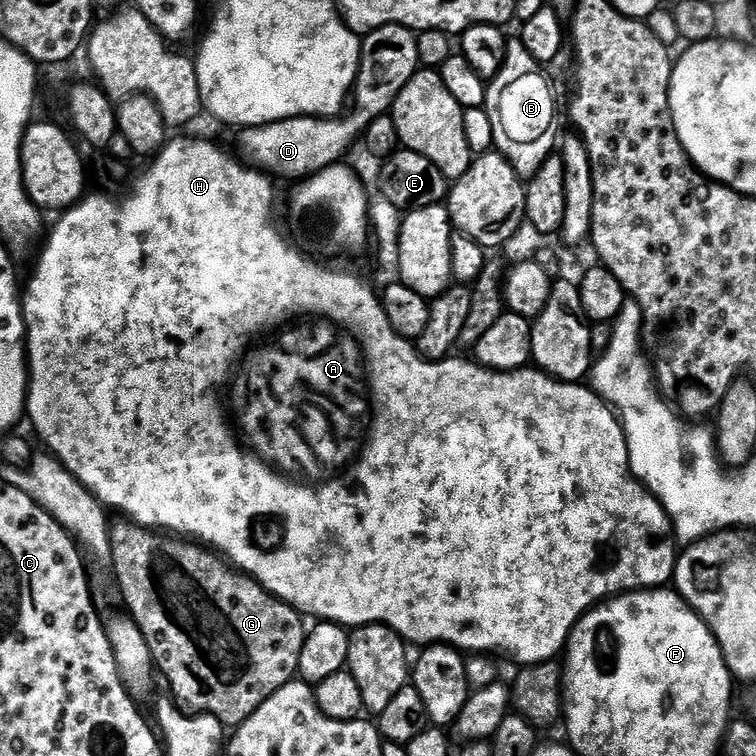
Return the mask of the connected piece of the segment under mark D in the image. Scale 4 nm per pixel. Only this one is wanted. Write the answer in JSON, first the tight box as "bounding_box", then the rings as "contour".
{"bounding_box":[239,24,420,182],"contour":[[[387,24],[385,28],[367,33],[362,40],[366,74],[361,75],[358,81],[360,104],[364,108],[358,109],[353,116],[348,116],[345,120],[298,116],[275,121],[273,124],[245,127],[239,133],[239,159],[269,177],[281,176],[284,180],[296,180],[295,182],[303,182],[309,176],[331,168],[333,164],[341,163],[345,159],[343,156],[351,150],[352,143],[365,135],[372,121],[391,109],[398,94],[402,94],[402,90],[410,82],[410,78],[416,76],[420,64],[417,37],[413,29],[397,24]]]}

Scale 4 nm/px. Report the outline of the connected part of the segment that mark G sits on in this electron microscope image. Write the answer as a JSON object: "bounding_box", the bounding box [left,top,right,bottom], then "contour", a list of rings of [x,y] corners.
{"bounding_box":[110,522,306,726],"contour":[[[135,522],[123,523],[113,523],[110,528],[112,568],[116,571],[117,582],[120,583],[120,592],[124,595],[125,602],[128,603],[129,609],[127,608],[127,611],[142,630],[142,634],[152,651],[152,658],[159,675],[163,679],[164,676],[168,679],[168,684],[172,687],[171,695],[181,705],[187,706],[186,704],[189,704],[192,708],[188,708],[195,710],[197,713],[208,713],[216,716],[225,726],[245,724],[271,696],[278,690],[282,690],[282,686],[286,686],[297,679],[306,637],[306,627],[304,628],[303,624],[305,621],[302,619],[301,613],[297,612],[295,608],[291,608],[289,604],[283,604],[282,601],[271,596],[262,584],[252,579],[251,576],[237,570],[223,555],[217,554],[203,543],[193,542],[188,538],[173,538],[163,531],[145,528]]]}

